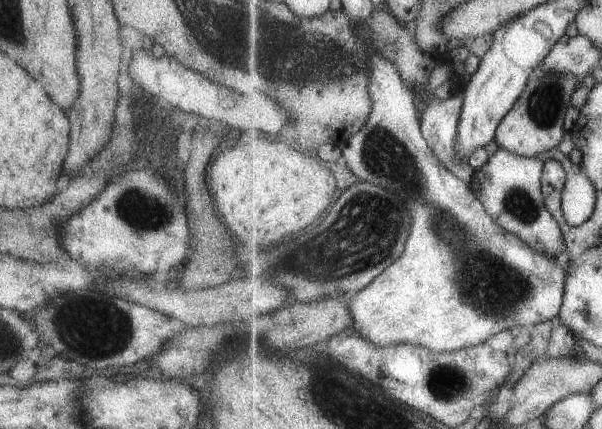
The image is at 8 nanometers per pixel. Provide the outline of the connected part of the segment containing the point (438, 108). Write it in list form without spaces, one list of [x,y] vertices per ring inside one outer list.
[[[461,94],[447,99],[433,98],[422,114],[422,127],[427,142],[441,162],[470,185],[474,182],[475,168],[459,156],[459,126],[464,107]]]

